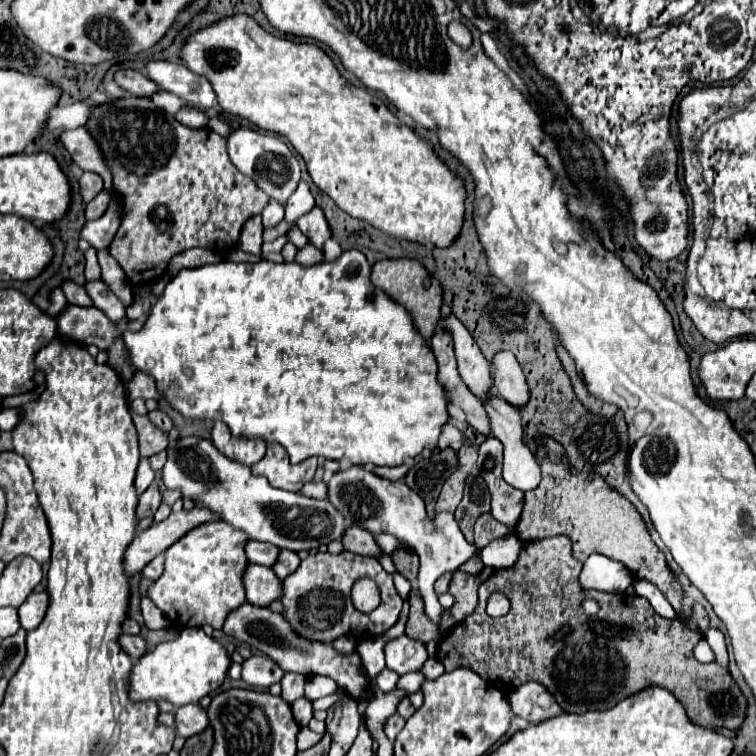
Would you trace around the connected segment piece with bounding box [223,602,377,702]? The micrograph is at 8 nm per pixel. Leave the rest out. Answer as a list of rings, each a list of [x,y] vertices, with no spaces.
[[[243,604],[241,608],[233,610],[223,626],[223,632],[233,636],[239,642],[245,642],[257,650],[261,650],[263,654],[267,654],[275,664],[281,666],[281,670],[285,672],[299,672],[303,676],[329,676],[337,682],[337,686],[351,698],[355,698],[357,702],[363,700],[371,700],[377,692],[375,682],[367,676],[367,670],[361,668],[361,658],[357,652],[343,656],[341,652],[335,652],[335,648],[331,648],[331,644],[319,644],[319,642],[311,642],[305,636],[295,636],[295,632],[291,632],[291,626],[287,624],[287,620],[281,614],[271,612],[269,608],[255,608],[253,604]]]

